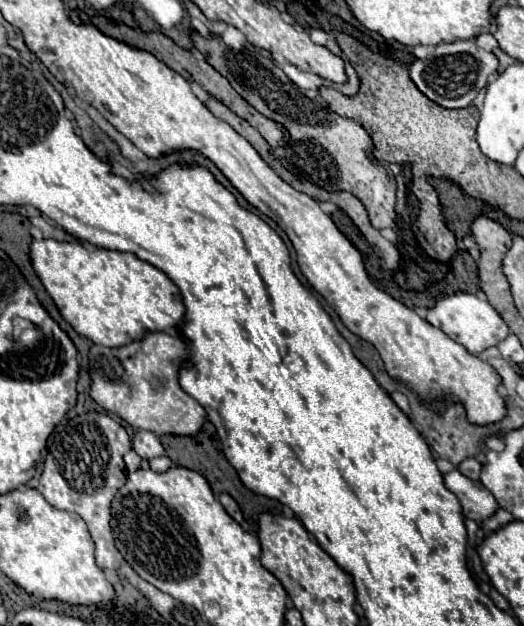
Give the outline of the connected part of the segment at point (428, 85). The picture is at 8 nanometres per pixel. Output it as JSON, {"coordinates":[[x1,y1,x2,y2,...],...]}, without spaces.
{"coordinates":[[459,40,451,44,435,46,433,54,425,60,415,60,409,66,413,84,435,104,443,108,467,108,477,92,487,86,489,74,497,70,497,58,491,52,481,50,473,40]]}

